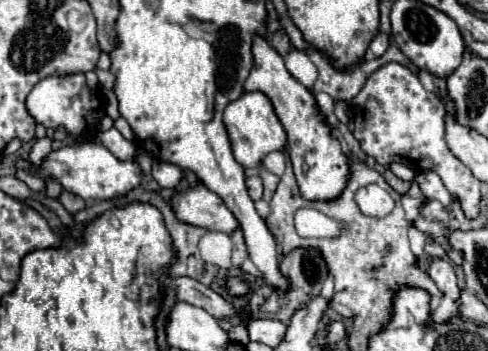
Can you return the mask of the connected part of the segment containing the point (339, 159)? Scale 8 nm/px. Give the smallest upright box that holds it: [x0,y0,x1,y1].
[244,35,348,199]

